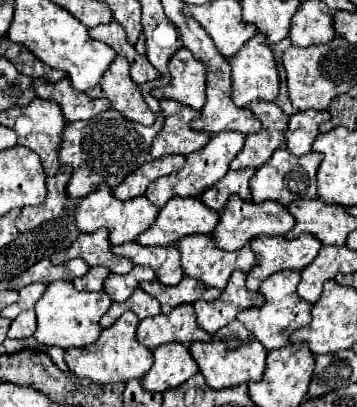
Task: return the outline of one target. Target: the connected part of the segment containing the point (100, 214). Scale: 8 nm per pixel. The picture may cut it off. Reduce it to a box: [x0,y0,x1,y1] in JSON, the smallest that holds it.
[76,183,160,245]

